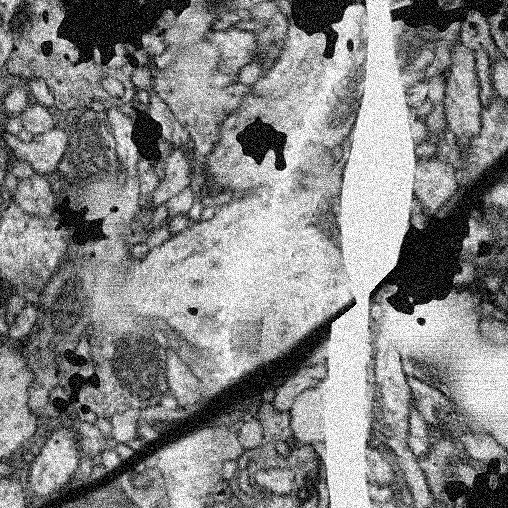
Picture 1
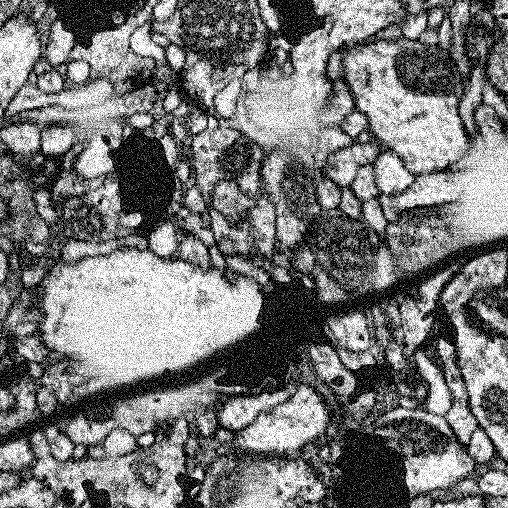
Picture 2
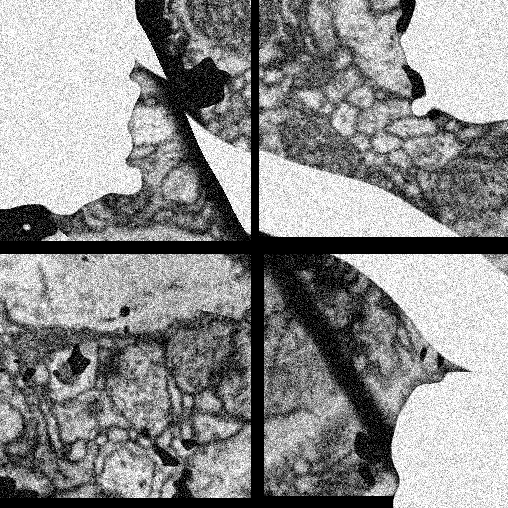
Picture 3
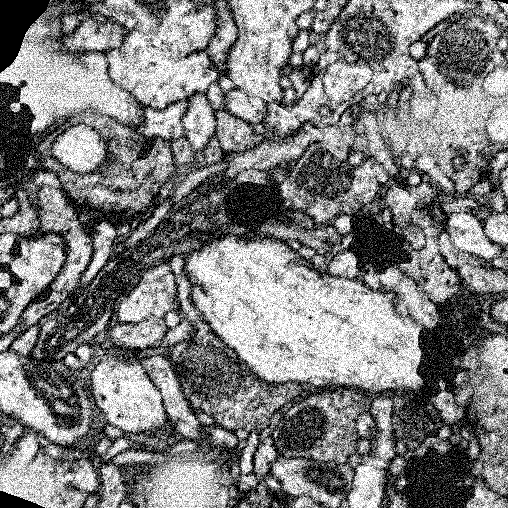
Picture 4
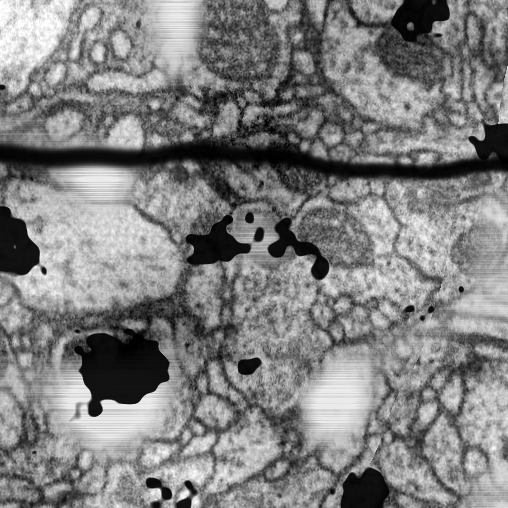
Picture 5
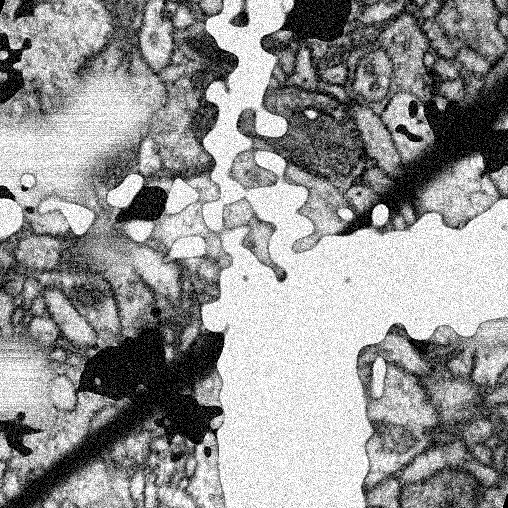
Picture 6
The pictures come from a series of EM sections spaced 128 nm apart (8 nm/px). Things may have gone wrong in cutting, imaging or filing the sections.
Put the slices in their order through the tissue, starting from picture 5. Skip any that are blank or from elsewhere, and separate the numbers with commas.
5, 3, 2, 4, 6, 1

